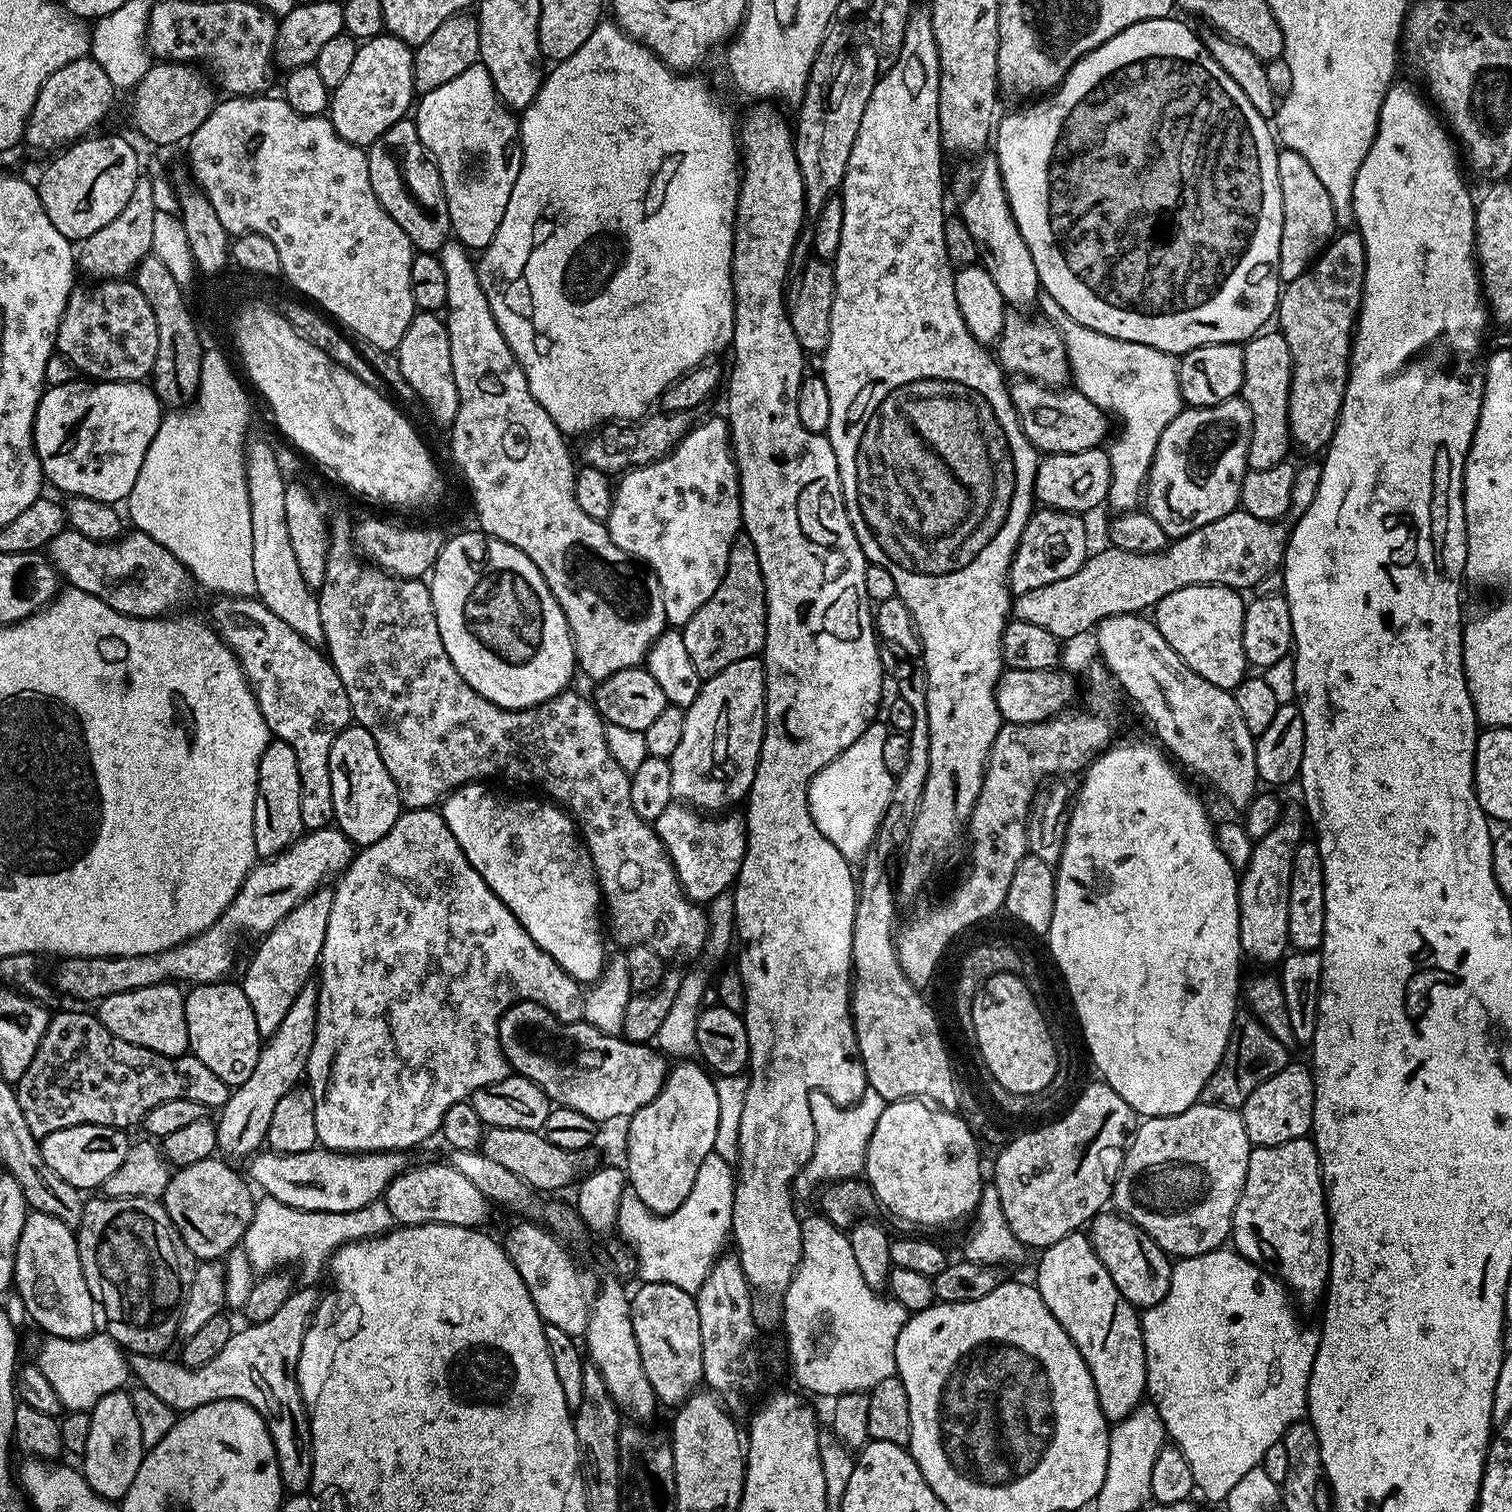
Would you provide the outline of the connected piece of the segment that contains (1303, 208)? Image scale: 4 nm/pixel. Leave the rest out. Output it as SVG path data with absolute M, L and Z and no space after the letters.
M1281 149L1278 153L1279 189L1282 190L1283 226L1279 243L1279 276L1283 283L1293 281L1308 268L1333 239L1338 221L1330 194L1310 164L1296 151Z

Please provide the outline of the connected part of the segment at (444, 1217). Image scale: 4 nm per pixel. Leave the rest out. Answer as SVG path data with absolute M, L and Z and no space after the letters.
M448 1162L414 1168L392 1181L382 1197L382 1203L390 1210L397 1225L449 1224L474 1229L484 1226L488 1220L490 1201L482 1190L478 1190L478 1186L474 1186L474 1182L470 1182L470 1178L458 1174L458 1170Z

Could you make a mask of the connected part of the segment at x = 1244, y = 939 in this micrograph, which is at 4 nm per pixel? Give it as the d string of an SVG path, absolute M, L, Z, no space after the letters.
M1285 807L1278 826L1274 826L1274 830L1266 834L1266 838L1253 843L1250 862L1239 877L1240 951L1256 964L1279 965L1290 948L1288 943L1290 878L1294 854L1305 839L1304 824L1306 828L1306 820L1301 809L1296 808Z

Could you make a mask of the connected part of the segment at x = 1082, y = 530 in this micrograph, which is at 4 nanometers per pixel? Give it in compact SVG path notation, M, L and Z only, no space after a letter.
M1041 507L1033 511L1026 522L1026 530L1022 530L1022 538L1012 556L1012 564L1008 568L1008 587L1019 594L1026 590L1038 590L1038 586L1050 586L1050 582L1058 582L1062 578L1070 578L1074 570L1078 570L1090 555L1088 548L1088 528L1084 525L1085 517L1074 512L1063 512L1057 508Z

